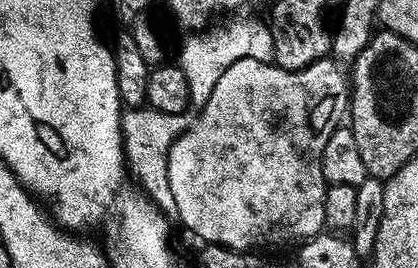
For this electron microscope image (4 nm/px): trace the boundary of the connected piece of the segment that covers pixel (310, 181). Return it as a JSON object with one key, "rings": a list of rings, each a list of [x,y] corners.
{"rings":[[[329,56],[320,58],[314,64],[310,64],[301,70],[284,70],[281,66],[273,64],[263,58],[243,58],[222,76],[218,76],[218,84],[214,84],[214,92],[210,92],[210,100],[206,100],[204,106],[199,107],[197,118],[191,119],[190,125],[184,133],[174,140],[168,157],[168,171],[170,172],[170,192],[174,192],[174,204],[176,205],[175,217],[192,234],[201,238],[201,243],[228,246],[232,250],[249,252],[255,246],[280,246],[283,242],[303,243],[309,238],[315,238],[325,229],[324,225],[324,201],[328,186],[322,172],[322,154],[326,152],[326,142],[330,136],[345,121],[350,110],[350,78],[345,67],[337,59]]]}

